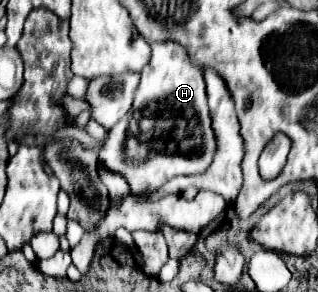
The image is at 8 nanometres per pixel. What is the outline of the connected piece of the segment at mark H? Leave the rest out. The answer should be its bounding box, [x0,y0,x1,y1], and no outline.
[99,40,215,194]

